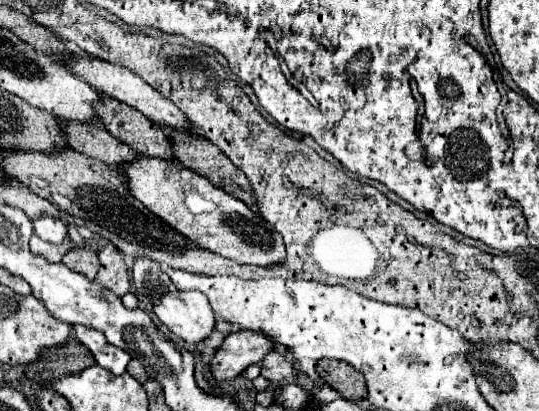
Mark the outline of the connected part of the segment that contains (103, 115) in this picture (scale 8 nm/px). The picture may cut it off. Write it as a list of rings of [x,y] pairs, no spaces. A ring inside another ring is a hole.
[[[100,96],[92,108],[102,126],[134,152],[172,160],[172,148],[168,148],[168,140],[164,140],[164,130],[136,108],[110,96]]]

